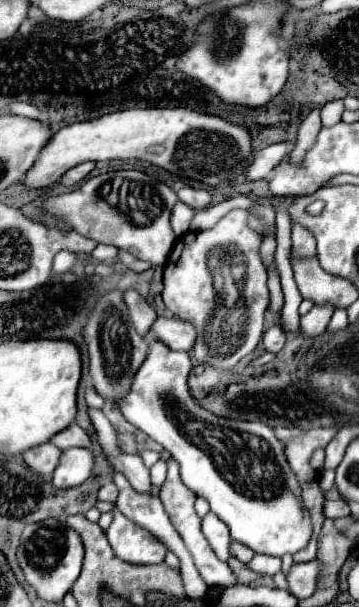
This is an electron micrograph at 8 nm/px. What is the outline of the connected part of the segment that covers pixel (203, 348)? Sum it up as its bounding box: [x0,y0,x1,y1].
[163,210,269,370]

